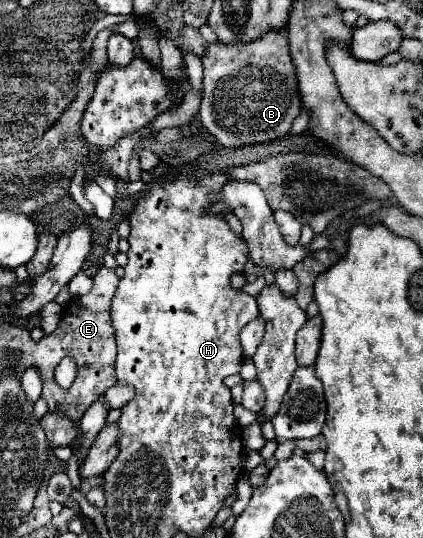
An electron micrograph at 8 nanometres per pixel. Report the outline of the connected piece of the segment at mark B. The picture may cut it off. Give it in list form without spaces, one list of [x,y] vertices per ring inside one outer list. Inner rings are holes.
[[[268,32],[256,42],[236,46],[210,44],[202,66],[204,100],[200,122],[222,146],[238,148],[286,136],[292,120],[302,110],[286,32]]]

